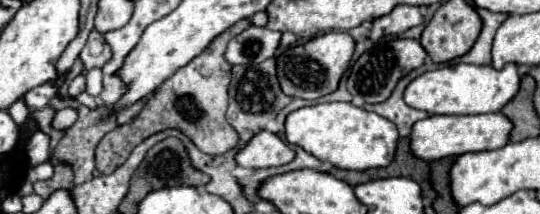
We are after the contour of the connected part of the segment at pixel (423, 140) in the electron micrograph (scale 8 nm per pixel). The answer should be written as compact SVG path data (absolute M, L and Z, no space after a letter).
M480 114L480 116L428 116L412 126L410 134L410 150L416 158L432 162L448 156L460 156L466 152L484 152L496 150L508 144L508 134L512 126L508 126L508 118L504 114Z

